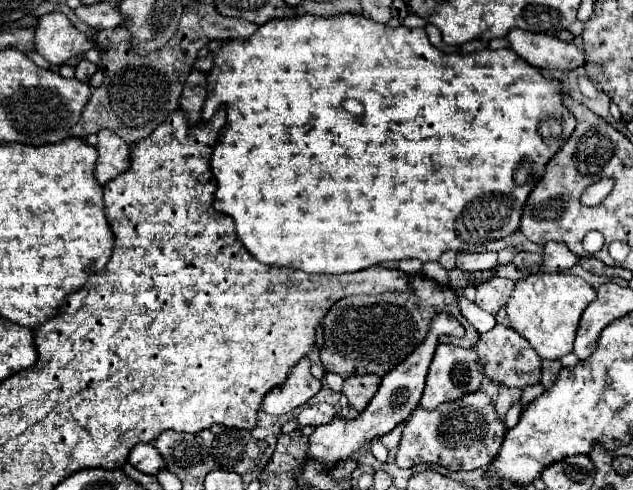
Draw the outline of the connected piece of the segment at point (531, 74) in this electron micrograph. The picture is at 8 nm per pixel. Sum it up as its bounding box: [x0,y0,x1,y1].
[203,16,575,274]

